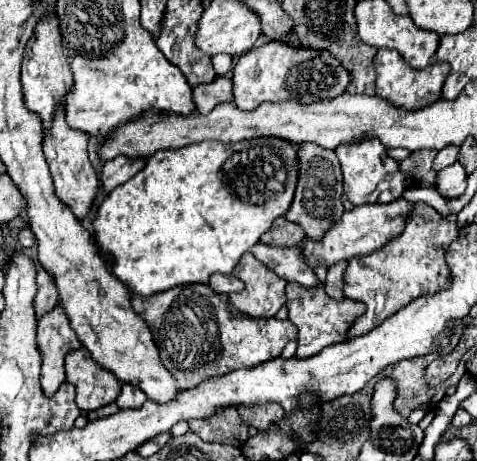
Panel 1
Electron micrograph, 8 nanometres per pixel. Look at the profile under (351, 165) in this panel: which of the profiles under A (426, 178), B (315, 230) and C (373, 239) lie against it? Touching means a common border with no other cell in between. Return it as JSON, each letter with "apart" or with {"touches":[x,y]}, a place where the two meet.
{"A":{"touches":[403,174]},"B":{"touches":[340,169]},"C":{"touches":[378,203]}}

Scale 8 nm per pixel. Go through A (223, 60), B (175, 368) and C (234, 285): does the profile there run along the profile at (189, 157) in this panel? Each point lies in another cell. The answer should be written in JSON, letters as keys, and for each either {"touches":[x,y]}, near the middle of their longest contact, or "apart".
{"A":"apart","B":{"touches":[170,288]},"C":{"touches":[220,273]}}

